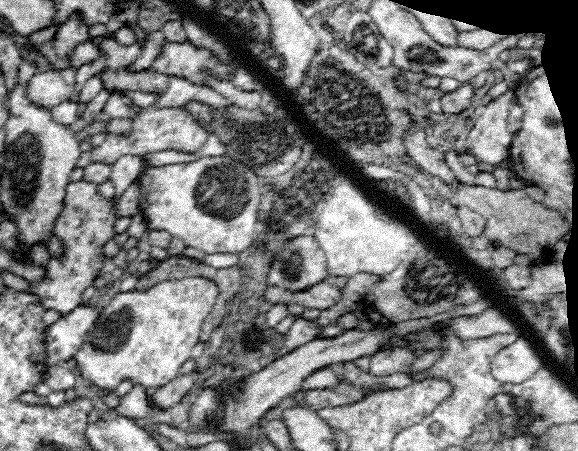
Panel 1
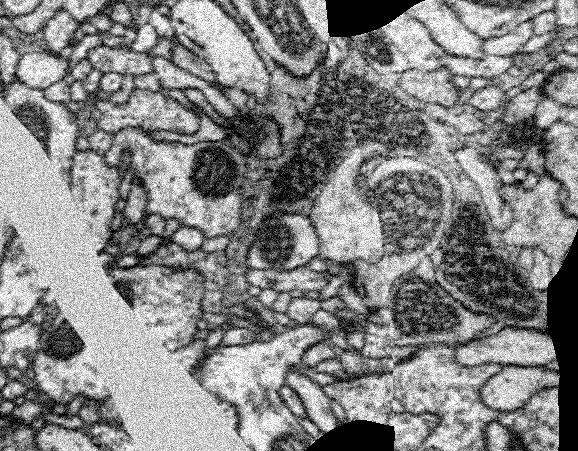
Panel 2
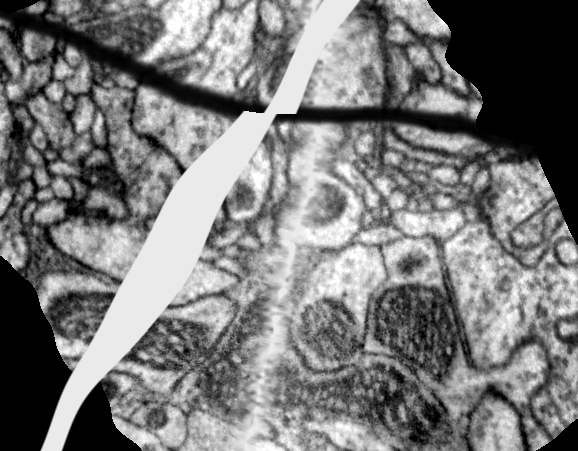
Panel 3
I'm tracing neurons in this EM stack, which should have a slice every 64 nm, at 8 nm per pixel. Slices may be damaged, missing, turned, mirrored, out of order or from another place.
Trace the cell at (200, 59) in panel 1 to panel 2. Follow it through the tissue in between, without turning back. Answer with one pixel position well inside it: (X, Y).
(164, 47)

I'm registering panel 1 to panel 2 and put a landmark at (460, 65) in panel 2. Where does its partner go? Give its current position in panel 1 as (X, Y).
(442, 61)

